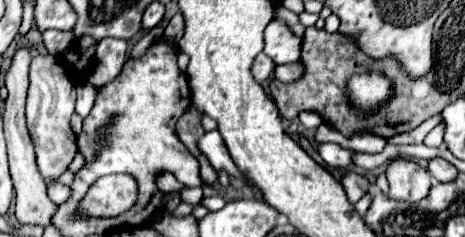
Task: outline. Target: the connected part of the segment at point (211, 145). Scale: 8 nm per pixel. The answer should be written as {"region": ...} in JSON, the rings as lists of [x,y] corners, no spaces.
{"region":[[[209,131],[199,139],[199,151],[209,157],[209,163],[215,167],[215,171],[219,169],[227,169],[233,177],[239,177],[239,171],[235,169],[231,157],[225,151],[227,147],[223,145],[223,139],[219,137],[217,131]]]}

